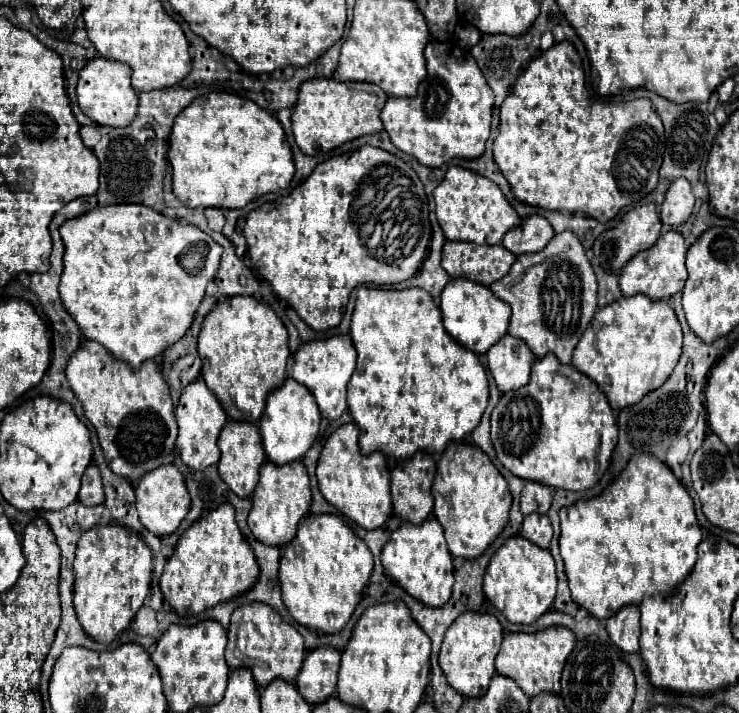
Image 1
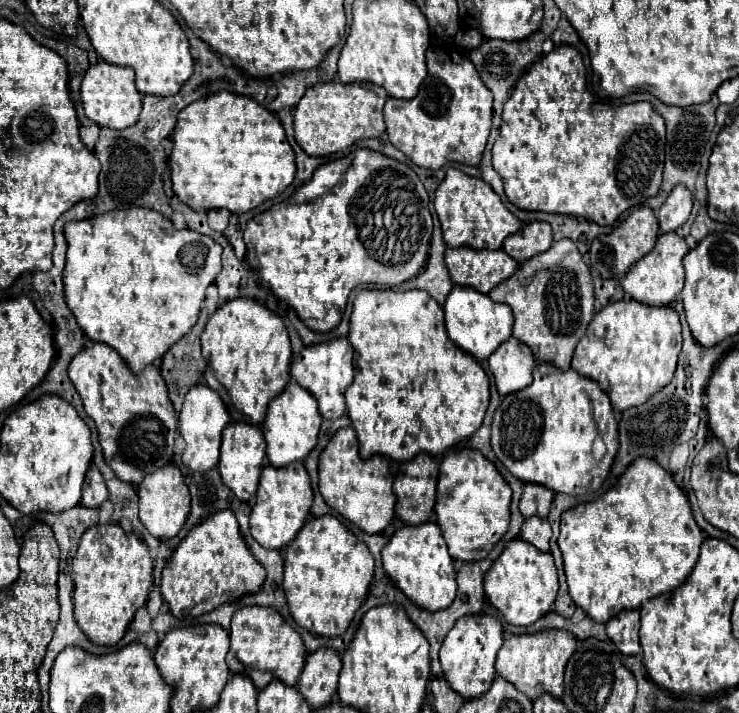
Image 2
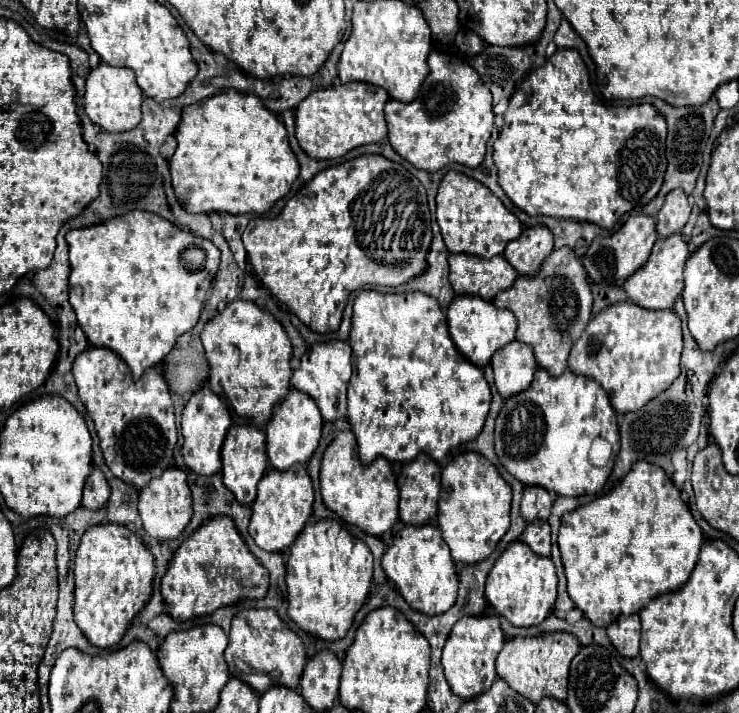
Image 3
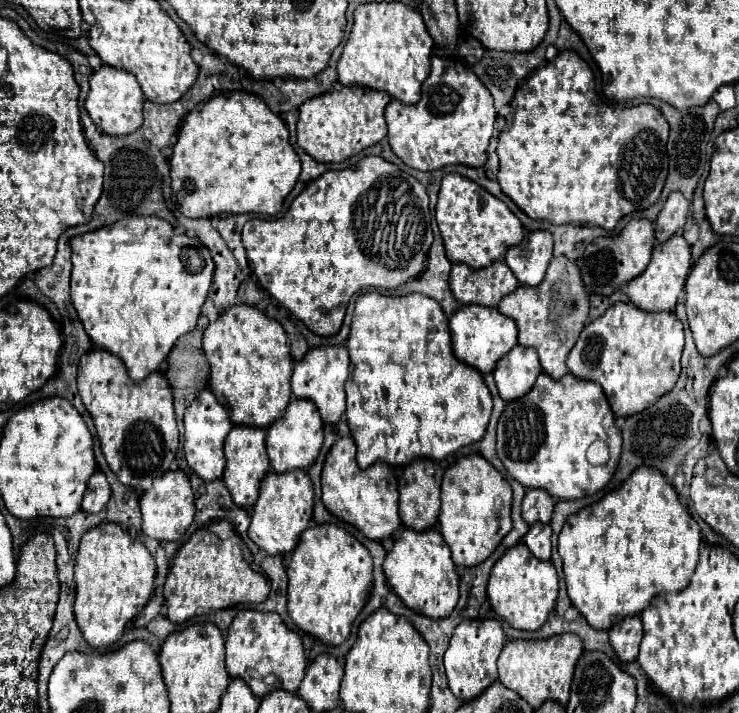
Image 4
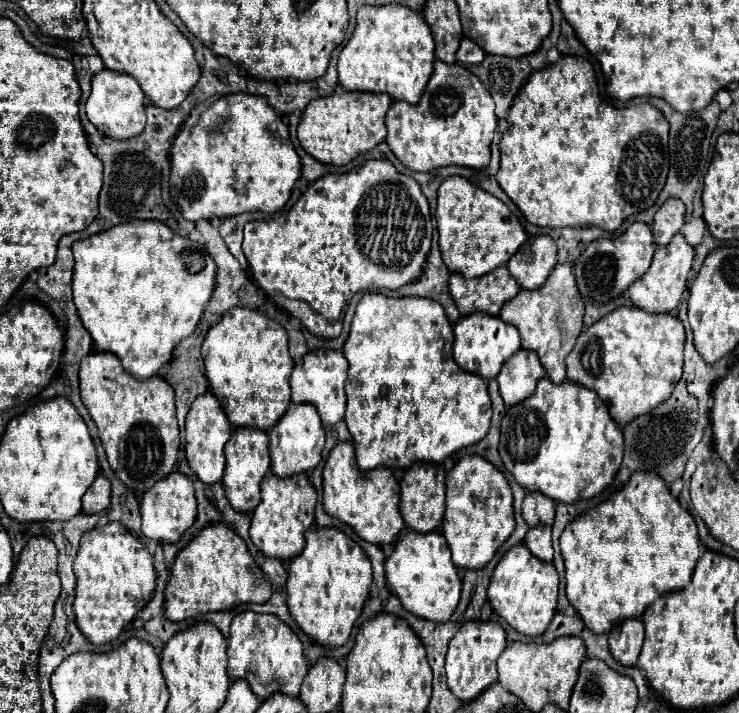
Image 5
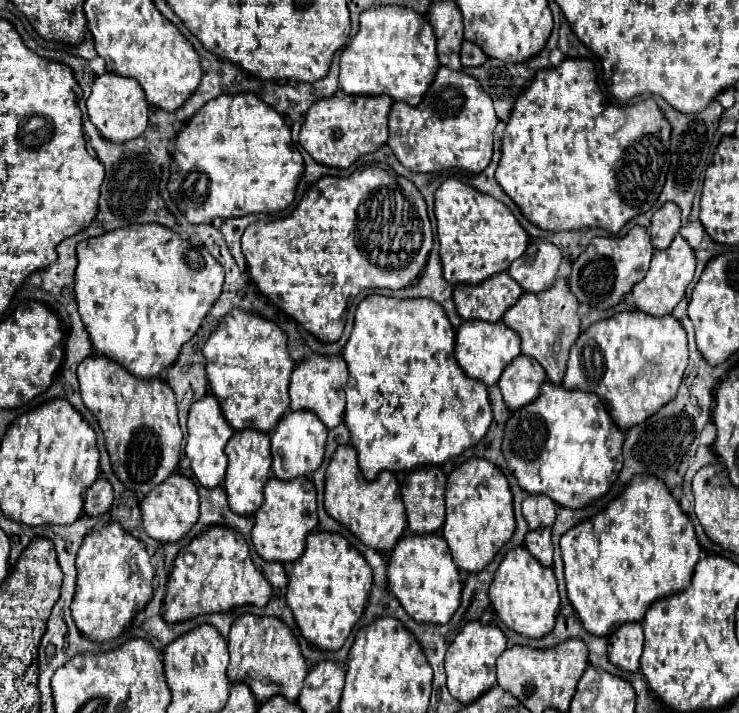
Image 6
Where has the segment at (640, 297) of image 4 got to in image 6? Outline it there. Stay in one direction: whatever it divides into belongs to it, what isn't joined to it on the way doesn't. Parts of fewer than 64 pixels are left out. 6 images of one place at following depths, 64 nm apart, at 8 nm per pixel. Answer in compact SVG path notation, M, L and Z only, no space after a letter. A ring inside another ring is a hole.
M680 234L674 236L672 244L666 250L654 250L648 274L632 286L632 296L634 296L636 308L646 314L652 314L652 316L670 314L674 310L674 306L682 300L682 296L694 276L694 268L696 268L694 250L688 246L688 242Z

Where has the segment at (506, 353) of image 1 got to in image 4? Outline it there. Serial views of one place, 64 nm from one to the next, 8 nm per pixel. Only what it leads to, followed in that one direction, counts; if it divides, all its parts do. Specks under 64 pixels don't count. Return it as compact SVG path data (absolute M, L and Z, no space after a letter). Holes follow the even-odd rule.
M516 344L506 356L496 362L494 380L502 400L514 400L524 396L532 386L536 376L542 372L534 348Z

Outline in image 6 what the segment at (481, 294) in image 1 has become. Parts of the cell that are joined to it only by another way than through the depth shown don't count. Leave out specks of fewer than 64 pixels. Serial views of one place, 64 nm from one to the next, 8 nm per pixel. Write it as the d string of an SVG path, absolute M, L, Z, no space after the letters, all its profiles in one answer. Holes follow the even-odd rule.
M466 320L460 324L456 332L456 360L460 368L470 376L482 380L486 386L498 382L506 364L510 364L520 354L520 336L514 336L514 330L506 328L502 320L498 322L482 322L482 320Z

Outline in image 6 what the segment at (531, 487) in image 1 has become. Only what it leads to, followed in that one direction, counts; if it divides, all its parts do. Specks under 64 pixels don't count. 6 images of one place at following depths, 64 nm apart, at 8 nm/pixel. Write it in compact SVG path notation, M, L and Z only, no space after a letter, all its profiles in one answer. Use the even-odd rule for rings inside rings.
M530 494L522 502L522 512L526 522L530 524L530 530L552 526L556 520L556 504L548 496L542 496L542 494Z

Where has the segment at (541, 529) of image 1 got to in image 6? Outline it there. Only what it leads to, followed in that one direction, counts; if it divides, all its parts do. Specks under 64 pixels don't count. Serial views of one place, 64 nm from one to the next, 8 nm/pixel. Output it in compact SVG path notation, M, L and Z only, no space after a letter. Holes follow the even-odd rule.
M536 528L526 534L524 546L528 552L542 564L552 566L552 540L550 540L550 528Z

